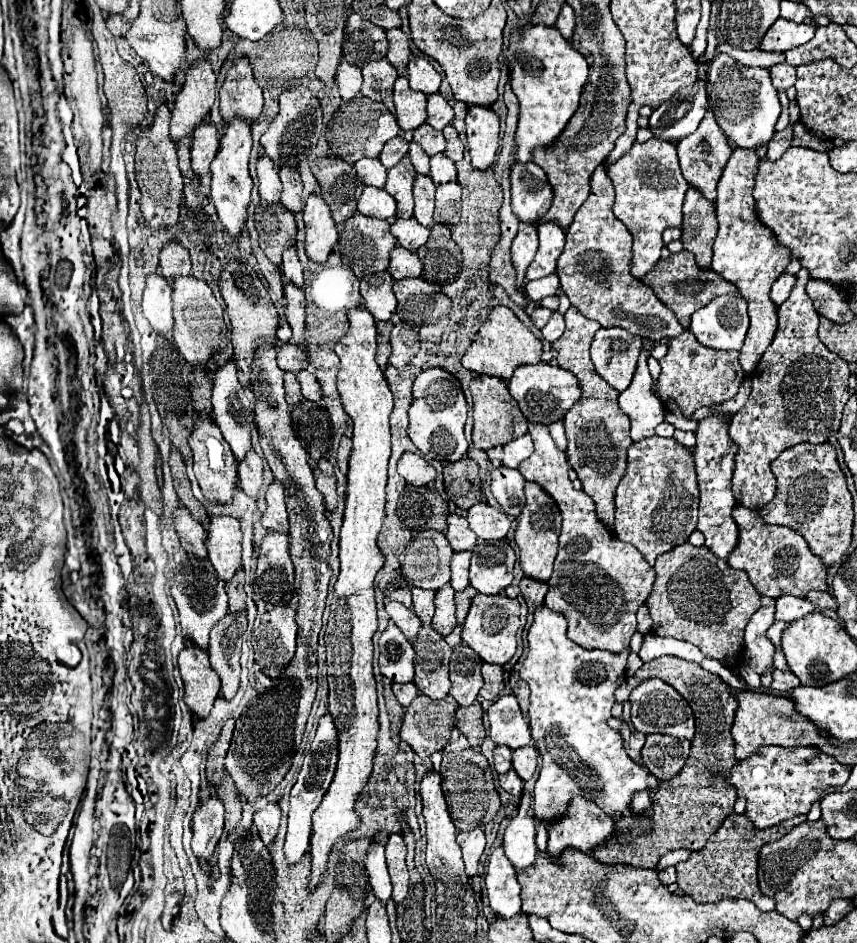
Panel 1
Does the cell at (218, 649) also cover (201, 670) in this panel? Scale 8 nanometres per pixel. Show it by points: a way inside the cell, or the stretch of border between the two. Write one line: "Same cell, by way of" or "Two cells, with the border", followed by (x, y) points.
Two cells, with the border (208, 652), (211, 667), (217, 672), (217, 675), (219, 675), (219, 679), (222, 685), (220, 690), (221, 697)

